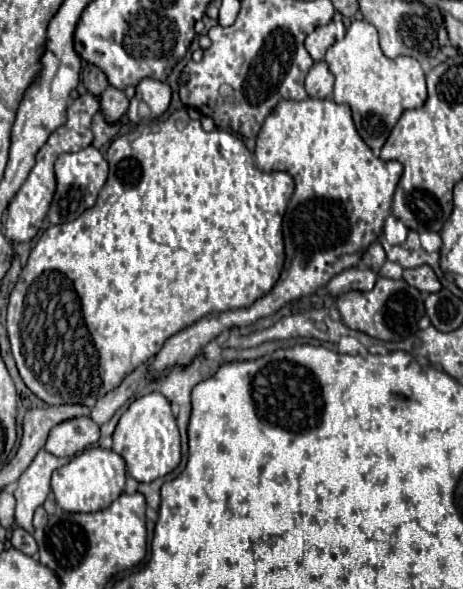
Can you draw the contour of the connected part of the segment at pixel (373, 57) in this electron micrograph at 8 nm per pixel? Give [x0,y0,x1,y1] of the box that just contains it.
[326,20,426,156]

